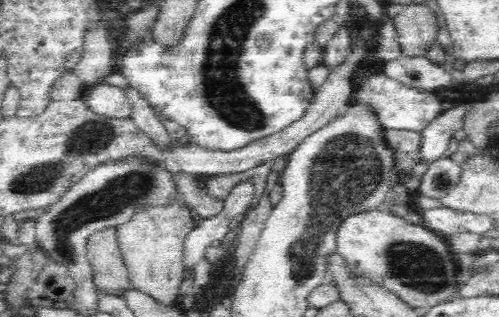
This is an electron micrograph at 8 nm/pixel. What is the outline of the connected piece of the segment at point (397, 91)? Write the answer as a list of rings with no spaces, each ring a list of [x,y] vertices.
[[[371,73],[361,82],[358,90],[353,90],[352,104],[366,106],[375,114],[379,126],[384,129],[397,129],[421,132],[429,123],[442,115],[441,102],[432,92],[424,92],[407,87],[399,80],[391,79],[383,73]]]

